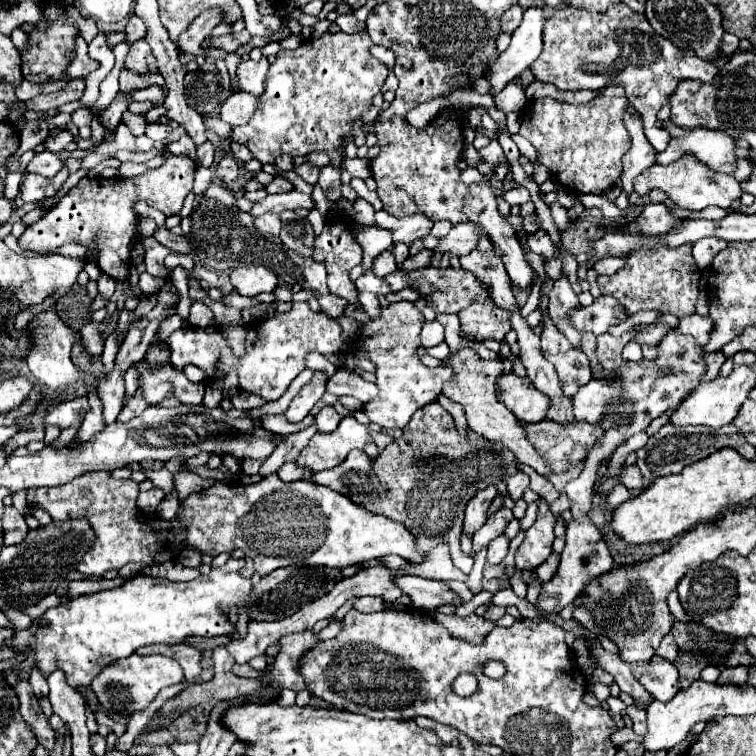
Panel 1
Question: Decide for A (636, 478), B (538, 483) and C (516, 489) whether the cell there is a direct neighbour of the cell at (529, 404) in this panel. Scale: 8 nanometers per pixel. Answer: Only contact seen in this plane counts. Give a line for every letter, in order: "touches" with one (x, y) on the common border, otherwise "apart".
A: apart
B: apart
C: apart

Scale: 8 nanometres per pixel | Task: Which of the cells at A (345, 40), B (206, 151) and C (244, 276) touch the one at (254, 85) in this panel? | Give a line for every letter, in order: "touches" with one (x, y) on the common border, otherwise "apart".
A: touches (264, 81)
B: apart
C: apart

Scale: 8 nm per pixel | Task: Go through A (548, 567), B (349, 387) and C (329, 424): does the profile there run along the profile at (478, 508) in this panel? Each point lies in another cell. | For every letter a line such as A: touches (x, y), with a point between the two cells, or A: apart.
A: apart
B: apart
C: apart

